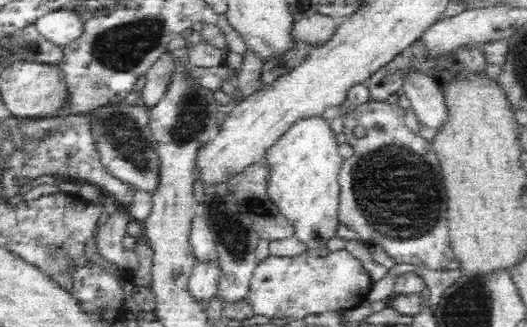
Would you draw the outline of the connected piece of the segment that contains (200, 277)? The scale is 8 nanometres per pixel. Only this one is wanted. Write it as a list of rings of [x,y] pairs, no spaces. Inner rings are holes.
[[[194,266],[187,289],[194,304],[203,310],[207,303],[217,294],[220,269],[214,266]]]

